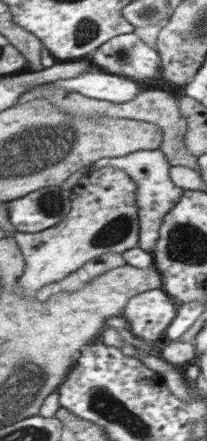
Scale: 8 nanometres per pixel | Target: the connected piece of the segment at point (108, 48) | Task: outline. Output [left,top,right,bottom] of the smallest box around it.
[89,33,161,81]

